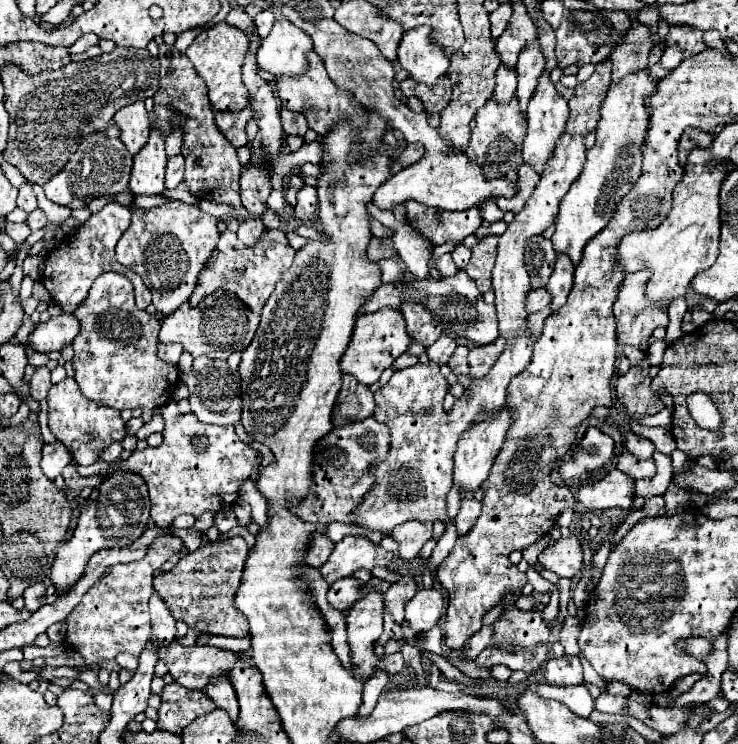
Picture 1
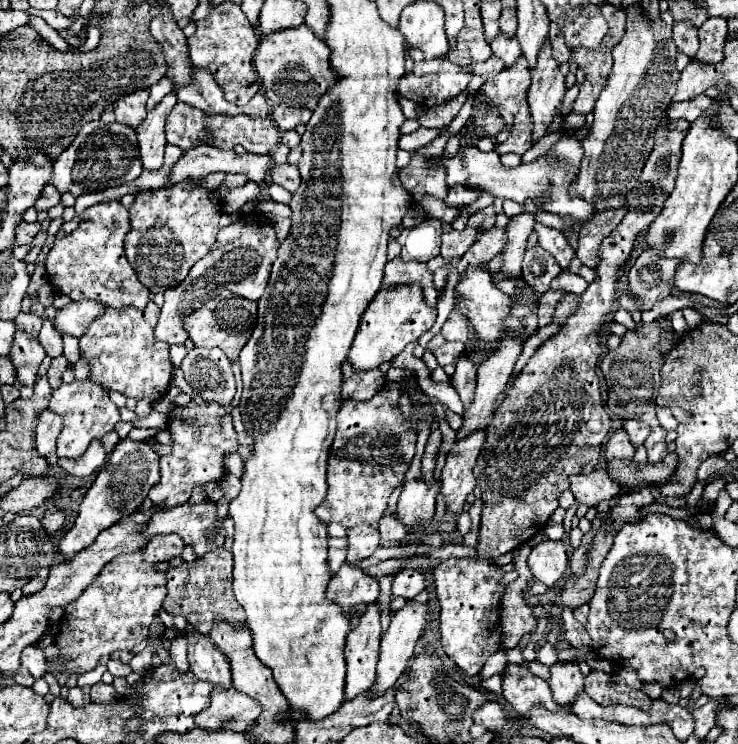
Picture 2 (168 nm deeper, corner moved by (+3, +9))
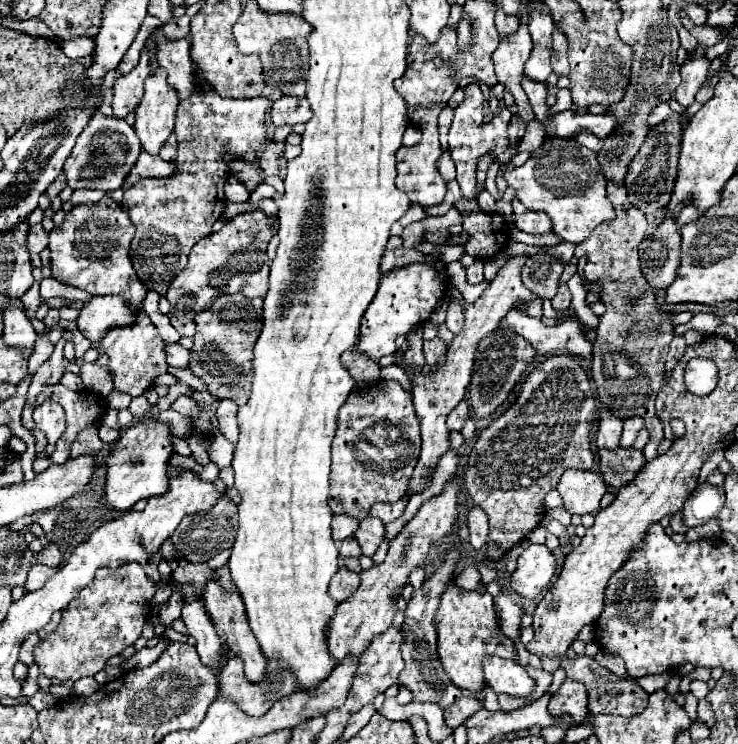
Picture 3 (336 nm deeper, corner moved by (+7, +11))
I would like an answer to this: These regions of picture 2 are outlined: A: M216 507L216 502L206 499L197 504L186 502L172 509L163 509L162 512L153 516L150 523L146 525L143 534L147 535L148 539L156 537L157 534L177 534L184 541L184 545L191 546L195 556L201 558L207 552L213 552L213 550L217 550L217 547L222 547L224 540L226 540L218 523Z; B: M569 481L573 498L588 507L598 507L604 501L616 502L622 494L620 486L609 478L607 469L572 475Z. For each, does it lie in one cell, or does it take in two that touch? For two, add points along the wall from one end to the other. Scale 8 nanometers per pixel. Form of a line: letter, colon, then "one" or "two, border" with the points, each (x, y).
A: one
B: one

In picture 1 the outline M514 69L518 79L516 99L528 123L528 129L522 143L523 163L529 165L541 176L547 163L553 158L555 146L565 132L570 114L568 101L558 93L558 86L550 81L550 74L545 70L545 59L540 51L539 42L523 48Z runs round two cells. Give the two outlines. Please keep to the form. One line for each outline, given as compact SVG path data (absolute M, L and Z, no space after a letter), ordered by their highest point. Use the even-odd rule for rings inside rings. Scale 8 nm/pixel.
M539 42L523 48L514 67L517 72L516 99L522 114L526 114L529 100L545 73L545 59L540 51Z
M546 72L539 78L539 84L529 100L525 114L528 129L522 143L523 163L529 165L539 176L543 173L547 163L553 158L555 146L565 132L565 126L569 119L570 109L567 99L564 99L557 91L557 85L553 84Z

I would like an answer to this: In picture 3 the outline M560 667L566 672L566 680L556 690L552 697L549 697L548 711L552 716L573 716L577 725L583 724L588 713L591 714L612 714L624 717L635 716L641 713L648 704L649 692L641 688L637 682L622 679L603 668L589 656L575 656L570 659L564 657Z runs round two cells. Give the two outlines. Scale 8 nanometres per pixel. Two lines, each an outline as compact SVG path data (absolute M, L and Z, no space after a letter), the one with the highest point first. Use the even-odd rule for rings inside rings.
M575 656L570 659L564 657L560 667L566 672L566 676L575 682L584 683L588 691L588 710L591 714L612 714L624 717L635 716L641 713L648 704L649 692L641 688L637 682L622 679L603 668L589 656Z
M566 677L562 686L549 697L548 711L552 716L573 716L577 725L583 724L589 713L586 685Z

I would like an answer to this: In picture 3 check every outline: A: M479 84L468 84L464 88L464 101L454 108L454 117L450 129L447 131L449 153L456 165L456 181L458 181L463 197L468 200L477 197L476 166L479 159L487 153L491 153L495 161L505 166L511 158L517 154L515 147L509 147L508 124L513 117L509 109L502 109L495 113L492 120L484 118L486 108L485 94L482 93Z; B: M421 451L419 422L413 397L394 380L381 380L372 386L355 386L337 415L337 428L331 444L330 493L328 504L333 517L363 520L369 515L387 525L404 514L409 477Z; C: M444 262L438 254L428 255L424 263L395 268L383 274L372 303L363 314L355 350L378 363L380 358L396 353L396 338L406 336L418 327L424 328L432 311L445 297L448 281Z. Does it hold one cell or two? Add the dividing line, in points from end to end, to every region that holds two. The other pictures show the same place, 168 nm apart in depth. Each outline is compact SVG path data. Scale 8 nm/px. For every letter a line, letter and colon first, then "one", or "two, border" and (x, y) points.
A: one
B: two, border (404, 497), (394, 502), (377, 502), (369, 509), (369, 514)
C: one

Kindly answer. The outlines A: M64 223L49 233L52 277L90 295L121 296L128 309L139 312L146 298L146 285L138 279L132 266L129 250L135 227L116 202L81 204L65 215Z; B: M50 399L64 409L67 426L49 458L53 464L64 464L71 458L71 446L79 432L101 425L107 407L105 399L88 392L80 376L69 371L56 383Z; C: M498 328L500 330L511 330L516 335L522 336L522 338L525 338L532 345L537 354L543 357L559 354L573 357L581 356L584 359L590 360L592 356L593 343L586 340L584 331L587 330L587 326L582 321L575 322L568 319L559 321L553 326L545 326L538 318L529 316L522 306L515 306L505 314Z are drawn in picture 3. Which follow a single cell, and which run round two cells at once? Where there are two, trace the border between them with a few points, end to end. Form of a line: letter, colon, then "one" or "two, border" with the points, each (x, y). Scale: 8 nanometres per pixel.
A: one
B: two, border (59, 383), (76, 391), (85, 389)
C: one

